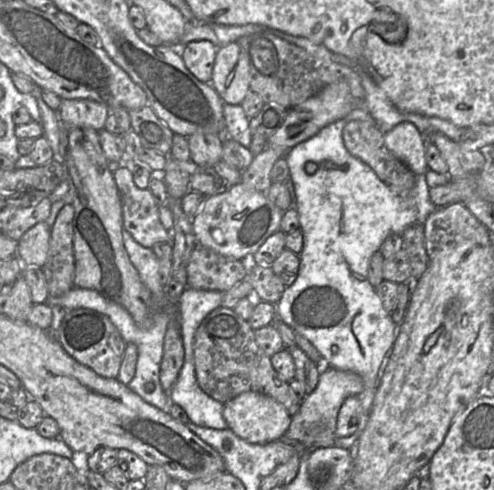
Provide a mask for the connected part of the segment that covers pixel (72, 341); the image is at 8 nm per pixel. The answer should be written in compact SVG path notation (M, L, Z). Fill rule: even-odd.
M79 308L68 310L55 338L77 362L105 378L117 378L127 343L111 320L94 310Z

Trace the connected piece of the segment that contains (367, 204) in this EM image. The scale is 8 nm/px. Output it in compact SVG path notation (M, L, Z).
M358 104L346 117L325 126L314 136L294 146L285 156L290 171L290 181L296 194L296 210L304 244L300 253L298 276L293 284L286 287L276 304L277 318L295 333L308 339L323 357L318 385L302 400L299 411L292 416L291 424L284 434L286 441L302 440L313 424L320 424L319 426L325 426L336 433L338 413L349 396L360 397L364 425L366 424L384 365L399 327L391 319L390 313L383 308L376 288L369 281L370 259L380 250L390 234L403 234L406 228L413 224L424 224L429 214L438 208L430 200L429 189L447 184L450 180L447 174L439 174L428 169L425 175L416 176L415 185L407 197L399 196L376 175L370 166L352 156L345 147L343 128L352 120L375 123L368 110Z

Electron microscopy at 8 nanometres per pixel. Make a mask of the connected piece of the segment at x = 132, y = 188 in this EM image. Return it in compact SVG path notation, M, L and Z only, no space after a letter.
M125 162L113 171L122 205L123 228L133 239L146 248L156 243L172 244L173 237L160 222L159 206L151 191L139 189L130 170L130 162Z

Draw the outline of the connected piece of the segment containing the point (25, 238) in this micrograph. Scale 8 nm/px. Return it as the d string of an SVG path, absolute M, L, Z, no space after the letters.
M44 221L24 233L18 241L17 258L23 266L43 268L48 257L51 227Z

